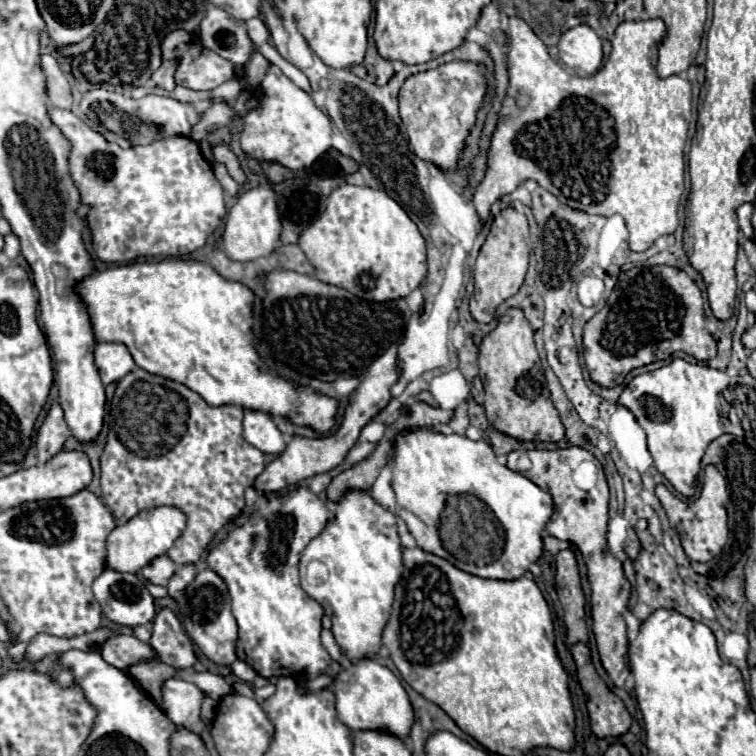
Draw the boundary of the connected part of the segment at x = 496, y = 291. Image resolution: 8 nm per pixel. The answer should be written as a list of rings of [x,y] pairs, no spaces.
[[[503,208],[479,250],[477,264],[473,270],[473,278],[475,278],[473,300],[475,302],[469,302],[469,308],[477,322],[491,322],[495,316],[495,308],[519,290],[519,286],[523,284],[525,274],[527,274],[527,264],[529,264],[527,218],[525,218],[525,214],[517,212],[515,208]]]

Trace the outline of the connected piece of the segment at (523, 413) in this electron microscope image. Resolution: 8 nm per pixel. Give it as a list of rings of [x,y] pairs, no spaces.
[[[509,308],[501,318],[499,324],[493,332],[489,332],[481,346],[479,346],[479,376],[485,386],[485,412],[493,428],[499,432],[519,438],[519,440],[541,440],[541,442],[559,442],[565,436],[561,418],[551,402],[547,384],[545,384],[545,374],[541,368],[541,360],[535,348],[533,340],[533,328],[529,320],[523,316],[519,308]]]

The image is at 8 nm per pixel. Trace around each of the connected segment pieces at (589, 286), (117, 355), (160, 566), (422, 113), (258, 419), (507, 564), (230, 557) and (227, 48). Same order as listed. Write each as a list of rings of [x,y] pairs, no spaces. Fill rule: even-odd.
[[[585,276],[581,282],[579,282],[579,288],[577,288],[577,294],[579,294],[579,302],[583,306],[595,306],[601,296],[603,296],[603,280],[599,280],[597,276]]]
[[[99,342],[95,346],[95,364],[105,386],[121,380],[127,372],[135,368],[133,356],[119,342]]]
[[[163,554],[163,556],[157,556],[155,560],[151,560],[147,566],[143,566],[143,568],[141,568],[141,574],[143,574],[149,582],[153,582],[153,584],[167,586],[169,578],[175,574],[177,568],[179,568],[179,566],[177,566],[167,554]]]
[[[453,60],[433,70],[409,76],[399,90],[399,114],[409,134],[413,152],[445,172],[453,172],[465,148],[465,138],[475,126],[477,110],[487,94],[487,74],[483,64]]]
[[[245,410],[243,418],[243,436],[245,440],[261,450],[263,454],[273,454],[279,456],[285,448],[283,434],[275,426],[273,418],[267,416],[265,412],[255,412],[255,410]]]
[[[423,430],[401,432],[393,448],[393,460],[395,460],[395,468],[393,468],[391,482],[393,482],[393,490],[397,496],[397,514],[407,524],[409,532],[415,536],[417,546],[421,550],[449,560],[453,566],[457,566],[463,572],[483,576],[483,578],[495,578],[495,580],[517,580],[529,570],[533,562],[541,558],[543,554],[541,532],[553,514],[553,498],[549,492],[541,490],[525,476],[509,470],[507,466],[501,466],[491,446],[485,440],[473,442],[459,434],[445,436],[439,432],[423,432]],[[449,494],[473,494],[489,508],[483,530],[481,530],[481,540],[477,546],[477,562],[465,562],[457,554],[449,554],[441,544],[439,526],[441,526],[441,514],[445,510],[445,502]]]
[[[293,488],[287,494],[275,496],[275,520],[269,528],[253,528],[251,524],[233,528],[227,536],[207,554],[207,566],[217,572],[231,594],[233,616],[239,626],[239,640],[237,640],[237,654],[243,662],[251,664],[259,676],[289,676],[289,674],[303,674],[307,678],[321,674],[329,664],[331,656],[321,644],[321,618],[323,606],[305,594],[299,584],[299,558],[303,548],[323,532],[327,522],[333,518],[333,510],[315,496],[309,488]]]
[[[211,6],[207,10],[207,16],[203,18],[197,36],[203,46],[231,60],[239,70],[245,66],[255,50],[255,44],[247,34],[245,22],[235,20],[217,6]]]

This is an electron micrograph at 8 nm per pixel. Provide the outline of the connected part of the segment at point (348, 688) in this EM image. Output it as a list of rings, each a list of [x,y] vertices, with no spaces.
[[[363,658],[357,664],[351,664],[349,668],[341,670],[333,682],[333,688],[337,696],[337,716],[351,730],[383,728],[383,732],[391,732],[401,740],[409,736],[411,726],[415,722],[415,712],[405,688],[389,668],[381,666],[375,660]]]

